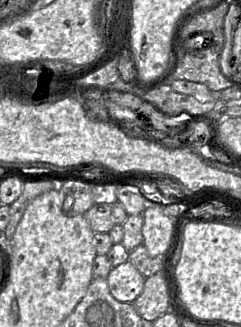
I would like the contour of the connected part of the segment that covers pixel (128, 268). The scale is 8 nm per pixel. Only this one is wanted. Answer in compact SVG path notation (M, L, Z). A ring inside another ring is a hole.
M128 260L112 267L107 277L107 284L111 295L116 300L133 303L143 291L145 277Z

